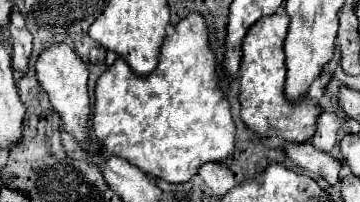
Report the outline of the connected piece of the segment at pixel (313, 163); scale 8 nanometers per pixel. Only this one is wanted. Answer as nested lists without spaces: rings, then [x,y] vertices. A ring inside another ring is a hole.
[[[286,143],[284,153],[300,169],[324,177],[330,185],[336,185],[340,181],[340,177],[338,177],[340,163],[336,159],[332,159],[328,153],[322,153],[308,143]]]

